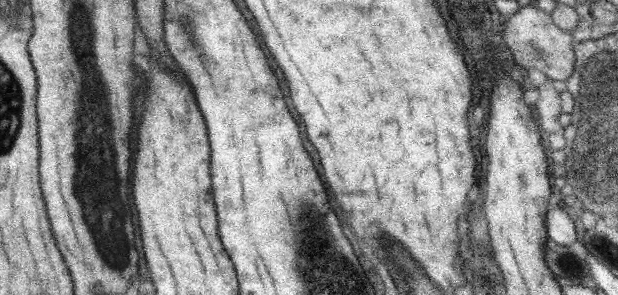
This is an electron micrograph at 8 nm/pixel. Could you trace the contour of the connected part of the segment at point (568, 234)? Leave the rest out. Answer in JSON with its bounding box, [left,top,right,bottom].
[545,201,576,246]

